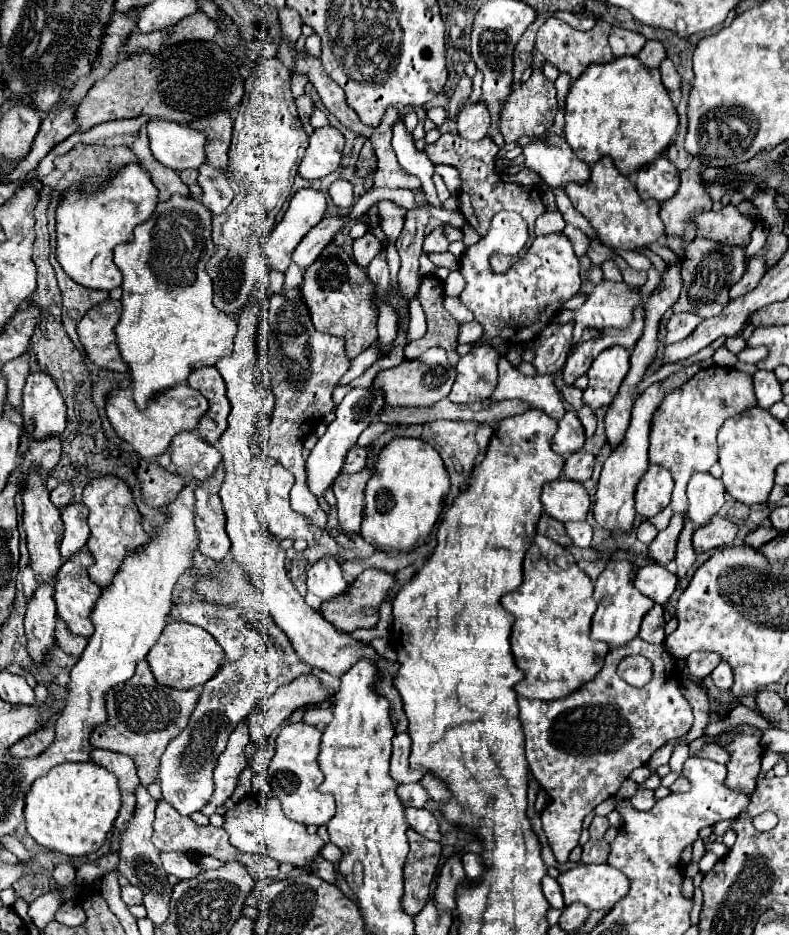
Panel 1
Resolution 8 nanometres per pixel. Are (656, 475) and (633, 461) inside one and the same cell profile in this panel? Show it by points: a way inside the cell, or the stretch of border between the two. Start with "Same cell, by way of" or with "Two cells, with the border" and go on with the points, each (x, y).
Two cells, with the border (636, 513), (634, 499), (635, 492), (637, 486), (639, 485), (639, 482), (641, 481), (641, 478), (645, 475), (645, 472), (647, 472), (650, 465)

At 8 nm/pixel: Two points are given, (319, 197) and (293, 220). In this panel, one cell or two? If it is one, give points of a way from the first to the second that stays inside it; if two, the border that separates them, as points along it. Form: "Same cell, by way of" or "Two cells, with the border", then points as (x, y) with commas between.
Same cell, by way of (306, 208)

